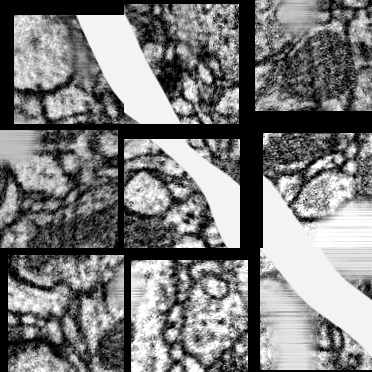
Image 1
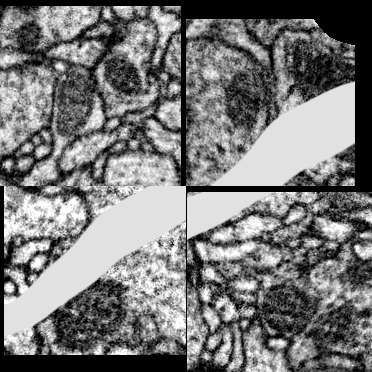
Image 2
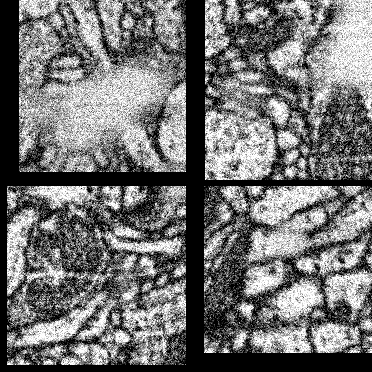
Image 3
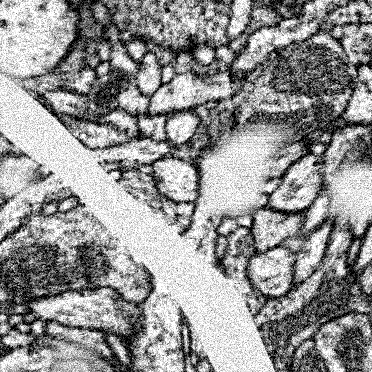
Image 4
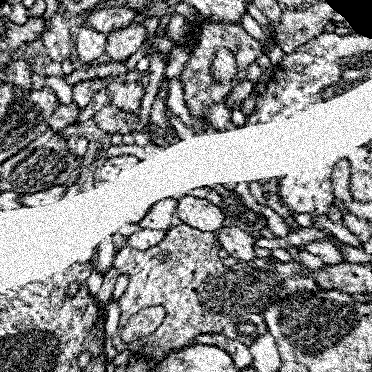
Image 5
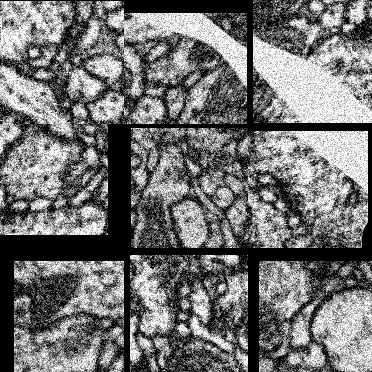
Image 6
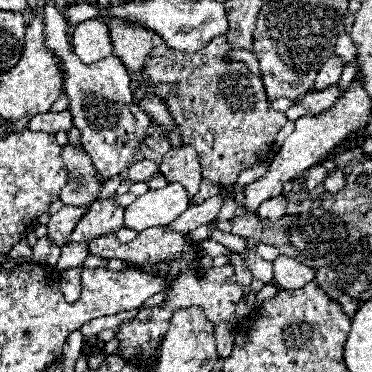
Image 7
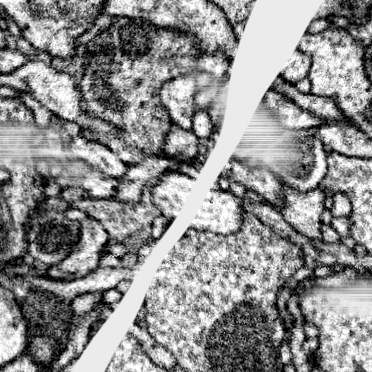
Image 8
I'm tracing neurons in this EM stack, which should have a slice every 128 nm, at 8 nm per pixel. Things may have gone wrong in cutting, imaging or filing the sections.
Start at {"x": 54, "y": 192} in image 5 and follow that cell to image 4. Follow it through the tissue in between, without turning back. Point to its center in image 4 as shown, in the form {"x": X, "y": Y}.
{"x": 183, "y": 92}

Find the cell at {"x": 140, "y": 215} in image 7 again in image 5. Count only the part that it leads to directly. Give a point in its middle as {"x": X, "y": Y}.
{"x": 200, "y": 213}

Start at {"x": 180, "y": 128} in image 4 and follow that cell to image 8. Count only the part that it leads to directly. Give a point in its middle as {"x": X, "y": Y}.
{"x": 99, "y": 186}

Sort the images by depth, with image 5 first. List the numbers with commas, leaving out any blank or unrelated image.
5, 6, 1, 4, 3, 8, 2, 7

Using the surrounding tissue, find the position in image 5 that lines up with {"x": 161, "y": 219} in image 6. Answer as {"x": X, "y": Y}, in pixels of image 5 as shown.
{"x": 212, "y": 197}

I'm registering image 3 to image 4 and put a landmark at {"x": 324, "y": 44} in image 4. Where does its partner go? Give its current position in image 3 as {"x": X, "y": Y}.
{"x": 103, "y": 232}

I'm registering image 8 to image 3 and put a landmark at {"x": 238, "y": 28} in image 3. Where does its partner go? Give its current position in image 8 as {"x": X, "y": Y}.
{"x": 346, "y": 223}

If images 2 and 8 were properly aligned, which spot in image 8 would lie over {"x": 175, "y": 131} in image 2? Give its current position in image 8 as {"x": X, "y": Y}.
{"x": 176, "y": 146}

